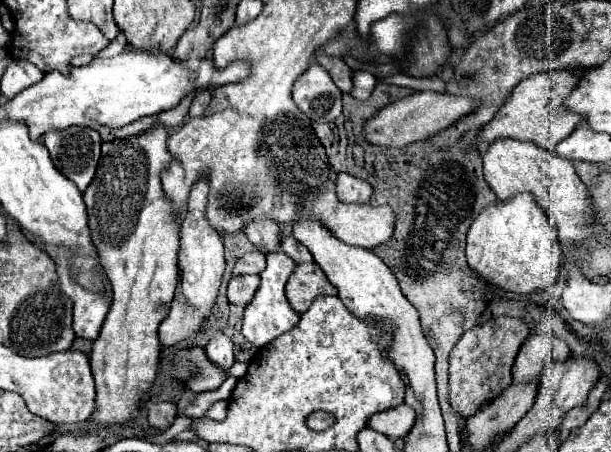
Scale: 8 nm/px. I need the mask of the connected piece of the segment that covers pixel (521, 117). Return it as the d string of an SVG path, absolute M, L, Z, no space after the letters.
M577 69L547 71L523 79L523 83L519 83L519 87L515 87L515 91L511 93L511 99L507 99L507 103L497 111L495 119L491 119L481 129L479 141L493 143L499 137L511 137L519 141L533 141L537 147L553 151L561 143L561 139L565 139L583 121L583 115L563 107L563 99L571 95L579 79L581 73Z

